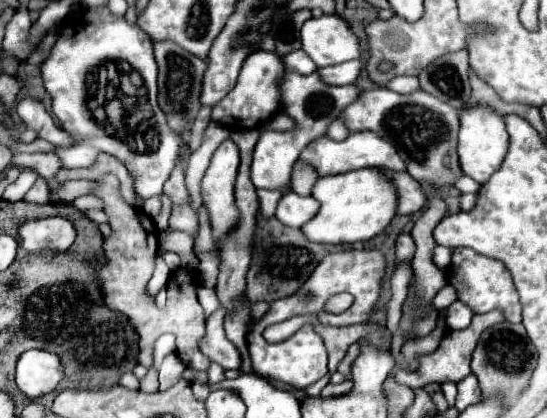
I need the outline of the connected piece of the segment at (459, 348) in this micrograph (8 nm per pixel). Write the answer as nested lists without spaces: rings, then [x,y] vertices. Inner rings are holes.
[[[503,312],[475,314],[469,328],[465,328],[465,330],[451,330],[449,334],[445,334],[445,338],[441,340],[439,348],[437,348],[433,354],[419,356],[419,370],[408,373],[405,379],[400,379],[400,375],[398,375],[398,383],[408,386],[411,389],[415,389],[417,386],[423,388],[423,386],[427,386],[427,384],[431,384],[431,382],[439,382],[439,384],[441,384],[441,382],[455,382],[455,384],[457,384],[459,380],[463,380],[465,376],[471,374],[471,368],[469,368],[469,364],[471,364],[471,354],[473,354],[473,350],[475,350],[475,346],[477,346],[477,340],[479,340],[481,332],[483,332],[485,328],[493,326],[493,324],[503,322],[503,320],[505,320],[505,318],[503,318]]]

